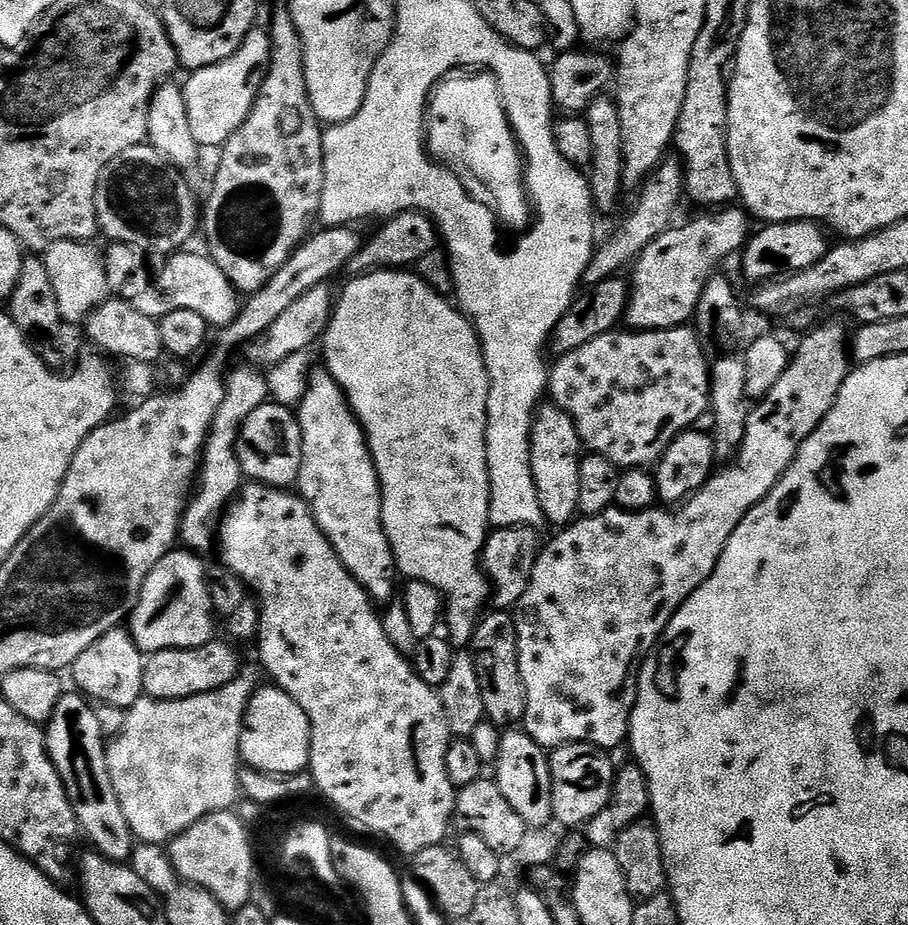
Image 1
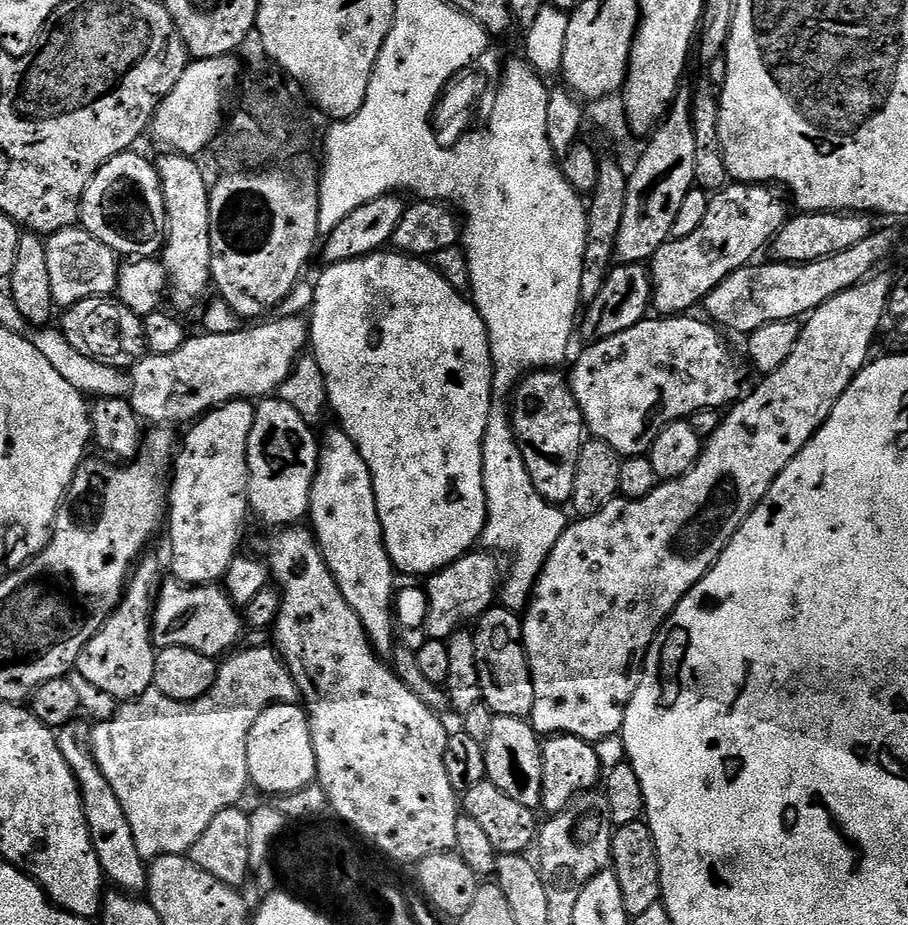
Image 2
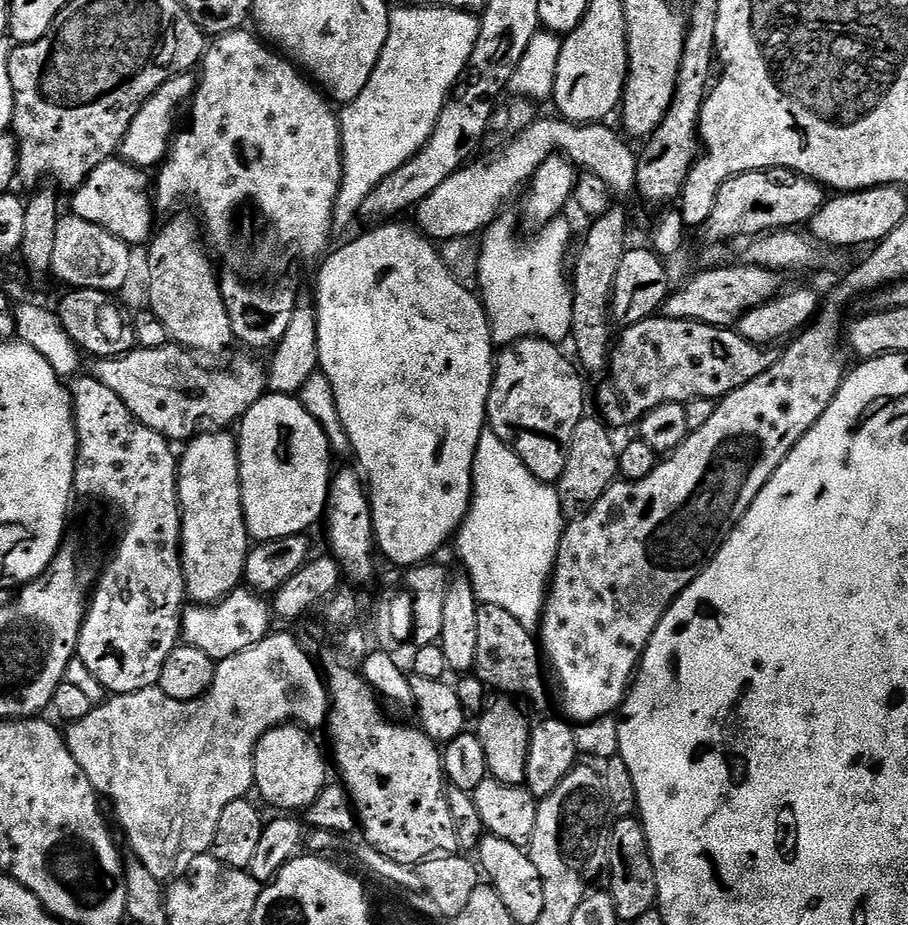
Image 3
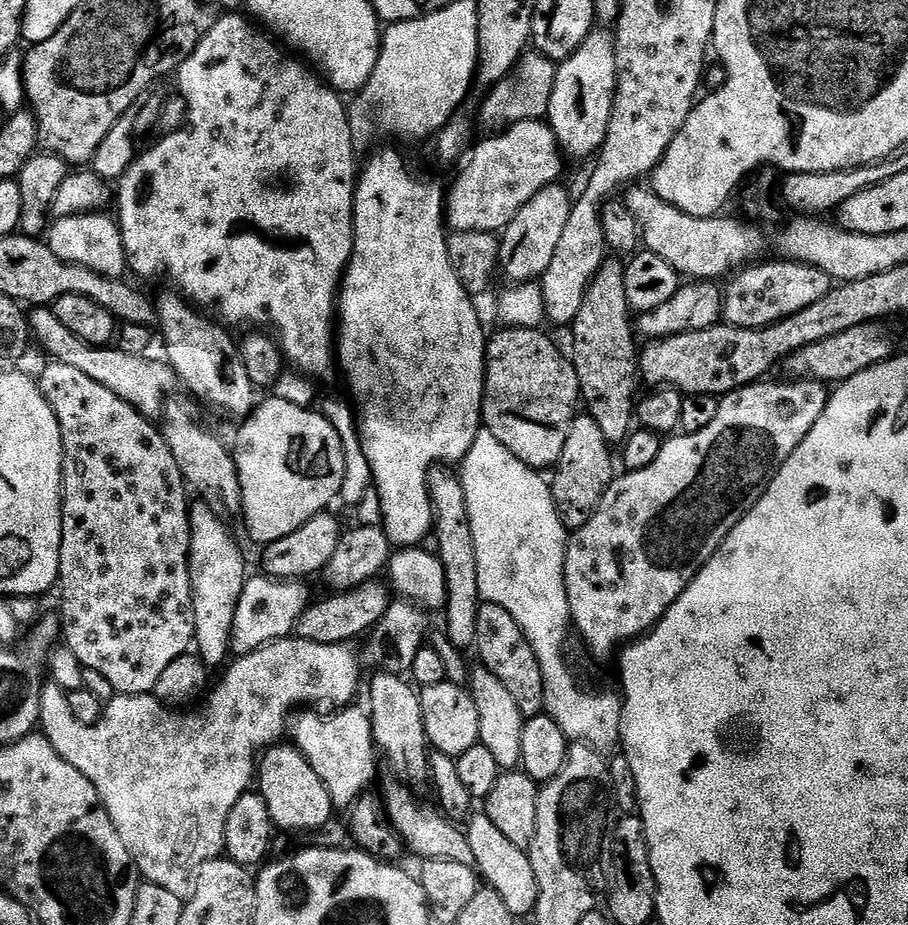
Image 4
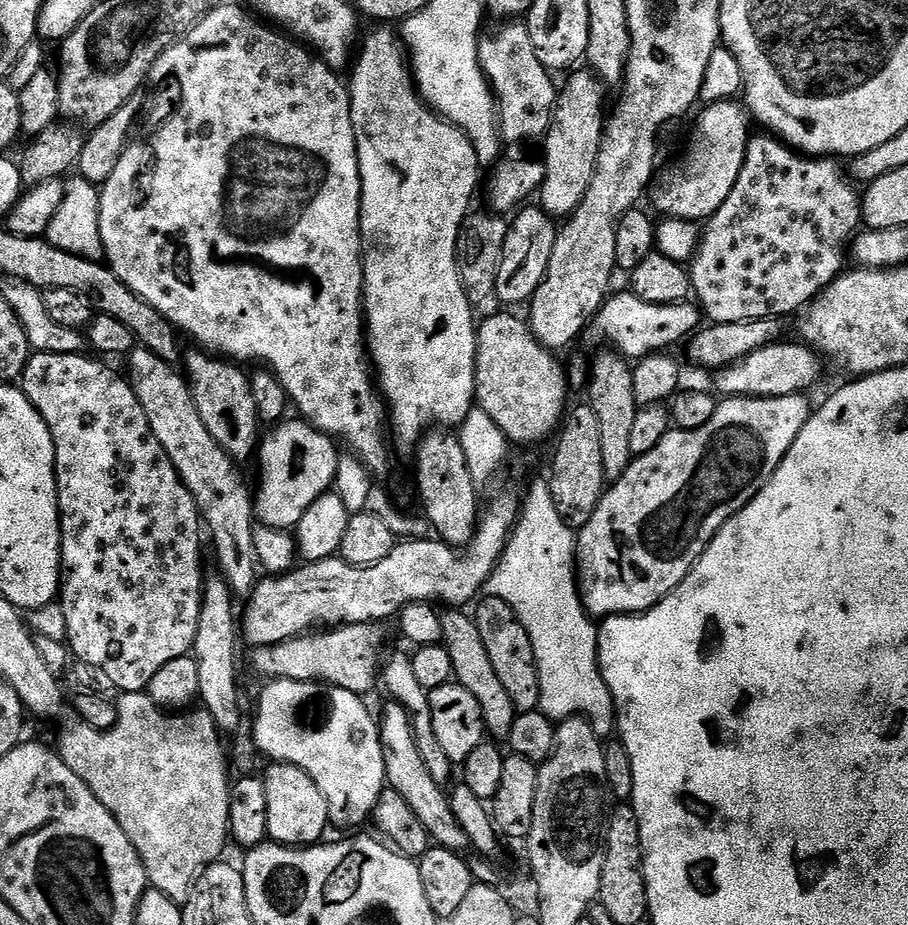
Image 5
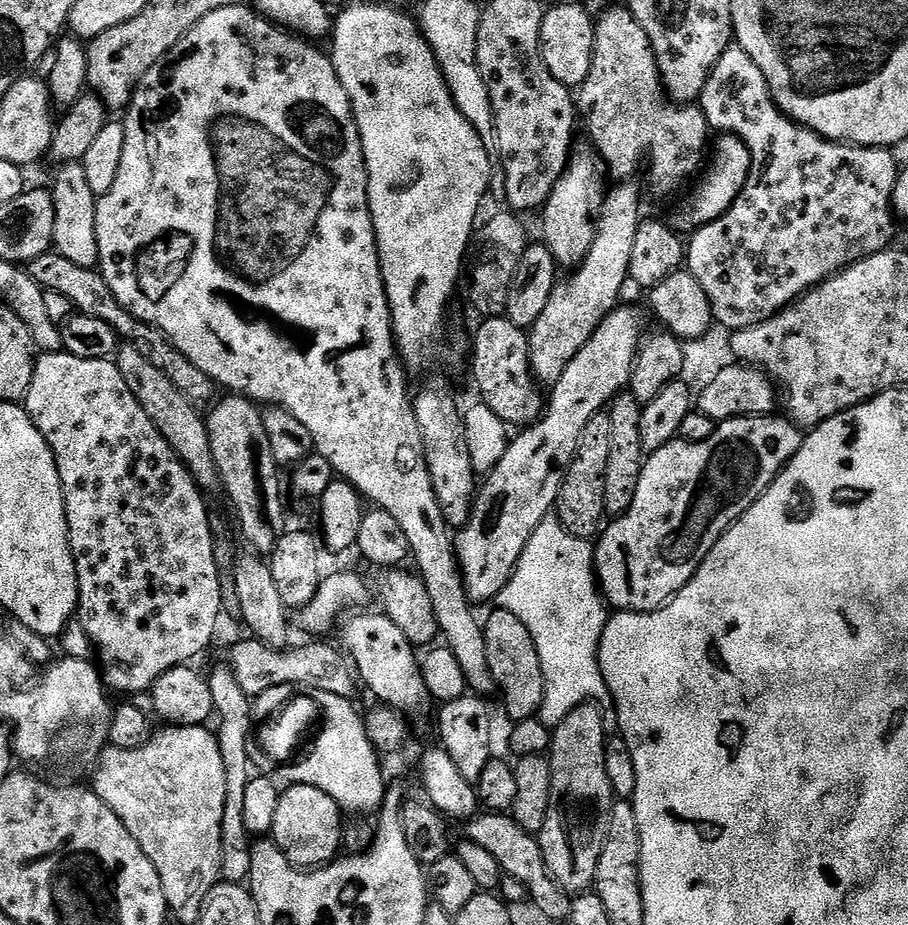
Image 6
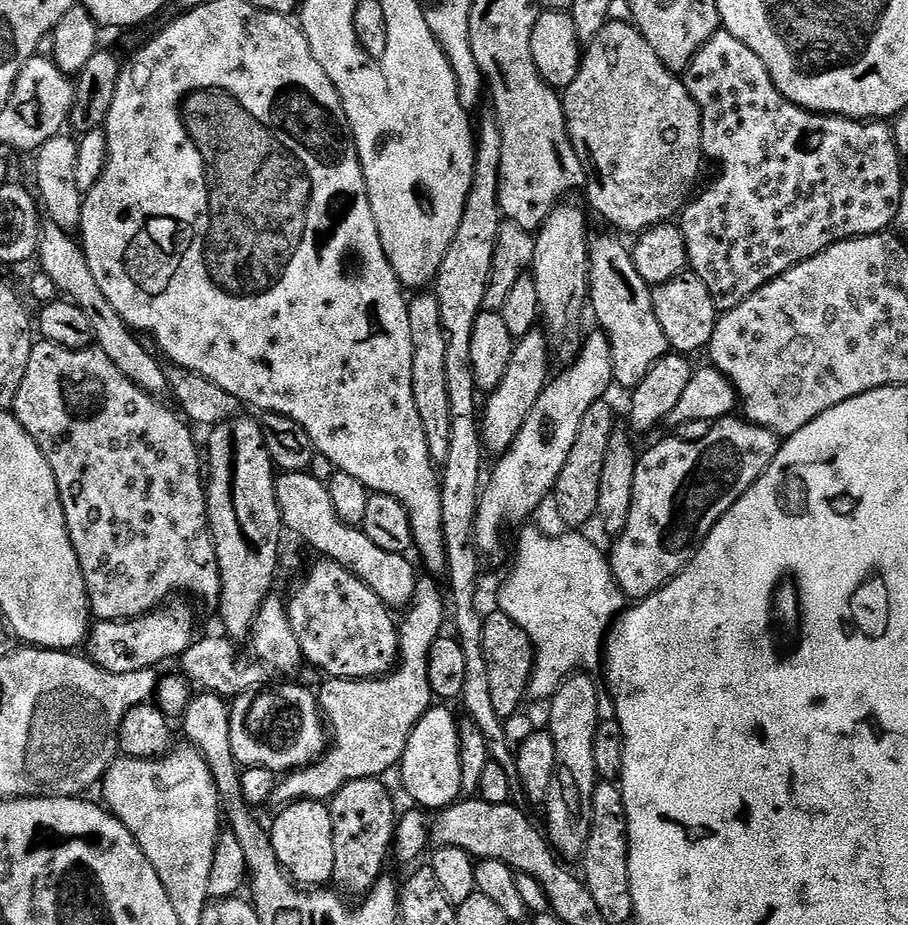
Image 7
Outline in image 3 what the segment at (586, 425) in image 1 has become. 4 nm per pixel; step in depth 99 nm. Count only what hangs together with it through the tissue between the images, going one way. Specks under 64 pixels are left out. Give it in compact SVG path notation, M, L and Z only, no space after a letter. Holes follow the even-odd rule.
M663 314L654 315L619 333L612 349L612 359L603 377L605 380L596 392L596 400L600 403L599 415L609 425L617 424L624 428L627 424L639 425L644 417L664 404L687 406L692 400L719 401L766 374L768 367L774 363L774 356L768 352L771 351L750 343L732 328L715 328L693 320L669 320Z

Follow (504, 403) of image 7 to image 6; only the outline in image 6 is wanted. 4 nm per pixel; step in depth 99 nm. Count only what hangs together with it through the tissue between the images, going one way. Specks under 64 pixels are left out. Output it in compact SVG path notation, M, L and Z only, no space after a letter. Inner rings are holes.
M620 184L617 188L607 189L602 203L598 208L598 215L594 221L595 232L588 251L582 259L571 269L572 276L562 279L549 294L545 309L538 314L537 320L527 329L528 333L528 361L532 364L532 374L541 385L551 386L558 378L562 378L562 370L574 358L581 346L592 336L604 317L617 307L620 291L624 288L624 280L629 279L628 262L630 246L633 245L634 234L642 219L640 213L640 192L628 184Z

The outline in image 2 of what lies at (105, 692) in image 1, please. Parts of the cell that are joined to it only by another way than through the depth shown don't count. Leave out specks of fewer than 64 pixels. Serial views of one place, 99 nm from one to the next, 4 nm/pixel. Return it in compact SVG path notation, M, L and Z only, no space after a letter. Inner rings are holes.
M151 554L145 555L131 573L124 599L76 659L75 671L80 672L82 678L88 679L93 686L98 686L98 690L114 694L117 702L141 699L153 687L158 649L152 643L152 609L156 593L165 580L165 565L163 568Z

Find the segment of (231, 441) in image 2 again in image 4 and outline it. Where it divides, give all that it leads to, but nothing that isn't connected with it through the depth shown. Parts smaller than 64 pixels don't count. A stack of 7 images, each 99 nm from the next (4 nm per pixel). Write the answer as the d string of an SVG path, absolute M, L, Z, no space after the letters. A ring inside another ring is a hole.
M207 502L199 503L193 503L190 508L192 541L188 551L188 565L192 567L192 609L196 623L194 648L207 667L214 670L216 667L219 669L230 656L234 614L244 589L246 571L244 556L235 538L228 533L227 526L220 521L221 513Z

